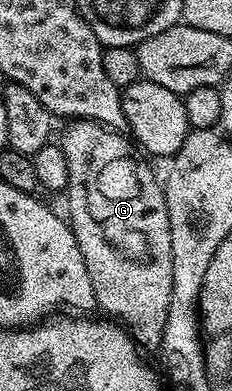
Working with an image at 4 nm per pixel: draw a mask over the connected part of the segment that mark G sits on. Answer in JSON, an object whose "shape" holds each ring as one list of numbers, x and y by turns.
{"shape":[[74,119,67,125,70,126,60,138,62,150,68,159,68,183,64,198,70,204,68,220,76,235,80,255,84,255,88,279,92,279,97,308,102,308,110,316,107,318,125,326,143,350,157,350,162,344,164,325,172,303,172,231,168,223,163,182,159,174,157,177,150,170,151,162,139,152,135,142,125,132,109,129,98,121]]}

